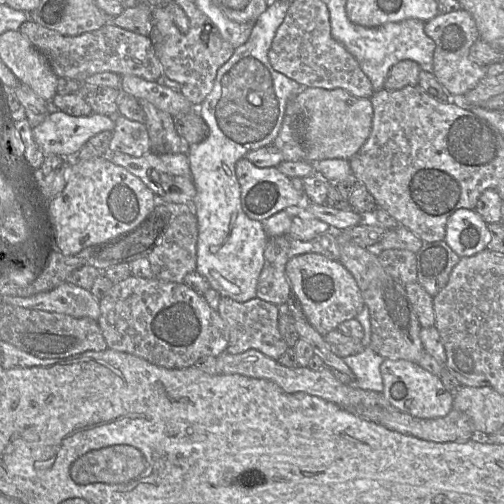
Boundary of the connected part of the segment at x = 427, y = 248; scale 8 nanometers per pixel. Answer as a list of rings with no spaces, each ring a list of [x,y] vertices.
[[[444,240],[423,243],[416,253],[417,282],[434,297],[445,287],[460,258]]]

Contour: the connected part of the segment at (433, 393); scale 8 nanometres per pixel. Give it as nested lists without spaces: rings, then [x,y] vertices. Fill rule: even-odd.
[[[385,359],[380,366],[384,397],[396,409],[422,419],[446,416],[453,408],[453,394],[443,385],[439,376],[415,362]]]

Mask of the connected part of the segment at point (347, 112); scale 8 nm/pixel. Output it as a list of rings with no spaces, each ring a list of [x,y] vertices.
[[[304,88],[296,95],[302,111],[302,144],[307,161],[317,163],[324,159],[348,160],[366,142],[372,129],[373,107],[370,99],[357,98],[337,88]]]

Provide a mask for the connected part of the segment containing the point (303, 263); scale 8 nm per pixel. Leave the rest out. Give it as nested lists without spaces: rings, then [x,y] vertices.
[[[307,253],[291,258],[286,264],[286,276],[292,294],[300,301],[306,320],[322,336],[337,330],[344,321],[357,317],[365,305],[352,274],[340,261],[321,254]]]

